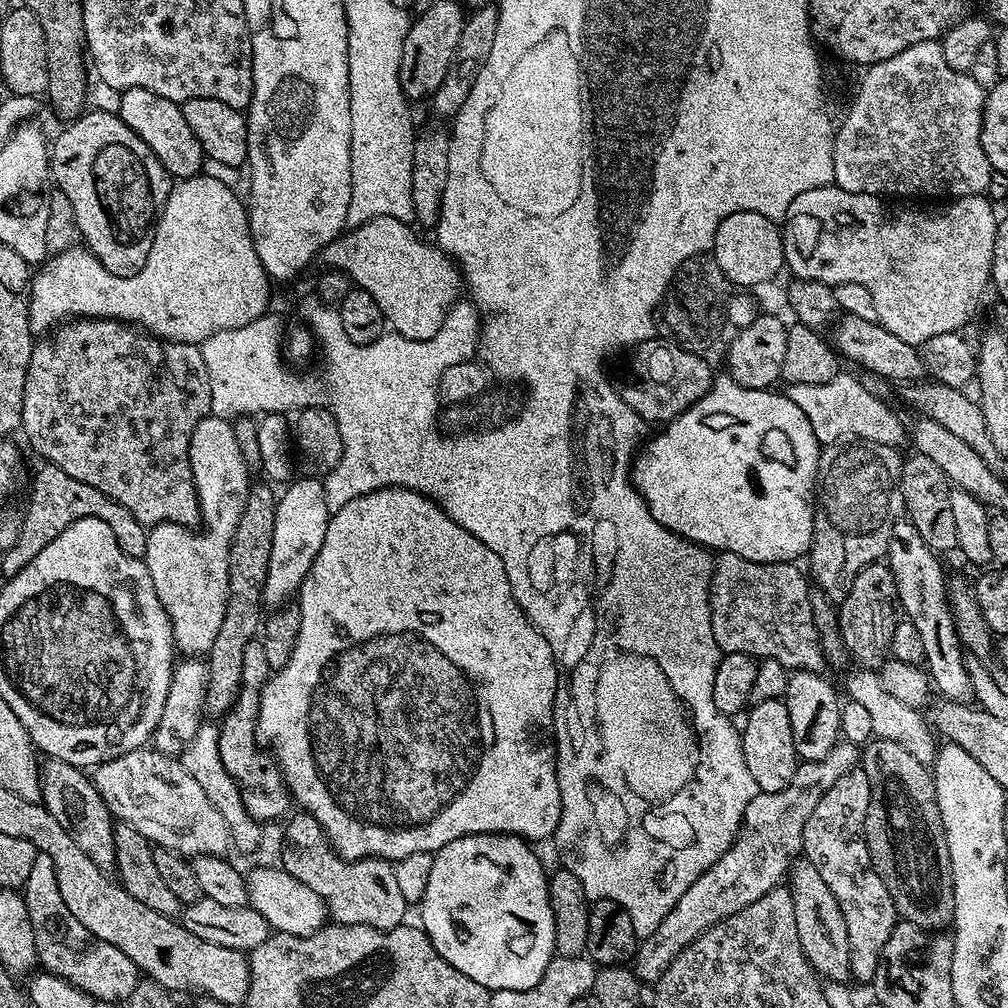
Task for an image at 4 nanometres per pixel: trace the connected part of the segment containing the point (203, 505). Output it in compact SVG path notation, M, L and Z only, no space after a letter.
M208 415L202 418L202 422L198 422L198 426L194 426L194 434L190 438L190 470L194 478L194 486L196 493L200 499L200 515L202 517L203 527L208 527L205 532L201 530L193 530L183 528L177 524L157 524L149 531L148 545L146 546L146 554L142 557L144 565L148 568L148 576L154 578L154 590L158 590L158 598L162 602L162 606L166 610L166 614L170 618L170 626L172 627L172 642L177 653L182 653L188 658L203 657L209 650L210 646L214 646L214 637L218 634L218 629L222 626L222 618L226 614L226 594L228 593L228 543L232 540L234 530L238 526L238 518L242 518L242 510L246 510L246 498L250 487L250 475L247 472L246 464L242 458L242 452L238 448L238 441L234 436L232 424L227 420L218 418L214 415Z

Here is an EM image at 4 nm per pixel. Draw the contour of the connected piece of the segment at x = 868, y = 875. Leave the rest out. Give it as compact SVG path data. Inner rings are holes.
M863 767L849 770L834 782L819 799L818 806L804 826L803 859L809 860L830 886L842 914L846 918L846 934L850 934L851 979L870 982L878 970L882 946L896 928L898 909L893 892L886 890L886 882L872 866L870 850L866 846L864 827L870 806L870 781Z

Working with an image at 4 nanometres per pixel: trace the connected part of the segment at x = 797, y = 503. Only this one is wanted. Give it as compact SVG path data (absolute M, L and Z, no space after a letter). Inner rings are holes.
M727 374L717 375L712 382L712 388L694 406L690 406L673 420L667 421L664 428L646 447L635 457L630 473L632 483L640 497L648 503L650 514L666 530L679 532L691 544L701 544L703 548L715 550L717 553L733 552L750 562L759 564L791 564L807 557L812 546L812 513L814 511L814 489L816 487L816 471L820 461L822 445L806 419L806 414L790 402L790 398L783 391L769 390L766 388L747 388L734 382Z

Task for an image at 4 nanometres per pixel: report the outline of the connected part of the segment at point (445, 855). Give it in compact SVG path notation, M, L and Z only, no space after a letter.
M483 832L463 836L434 854L434 866L430 866L430 878L426 882L426 894L420 900L419 927L430 938L434 950L454 966L462 970L466 978L486 986L491 993L510 990L526 991L537 986L546 973L547 964L556 956L554 938L554 910L548 901L548 877L529 841L505 832Z

